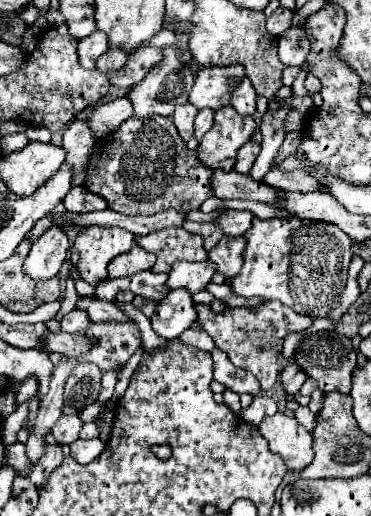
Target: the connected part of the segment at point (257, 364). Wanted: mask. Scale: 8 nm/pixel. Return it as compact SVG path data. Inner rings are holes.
M266 301L264 307L256 309L226 309L222 313L212 313L208 305L198 305L198 323L204 331L210 333L216 347L228 355L228 359L246 371L250 371L258 381L260 387L272 389L278 379L278 353L282 351L282 341L290 331L302 331L312 325L312 317L302 317L294 313L290 307L282 305L280 301Z

